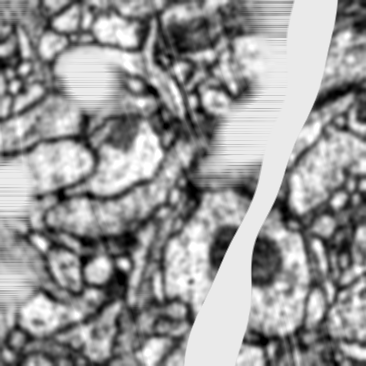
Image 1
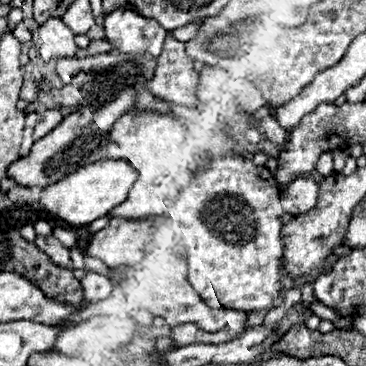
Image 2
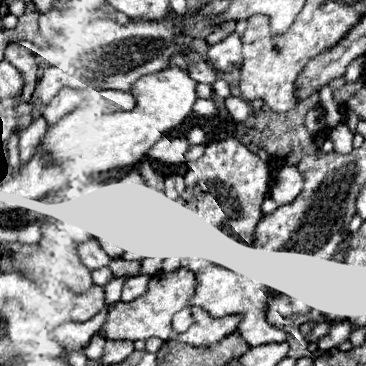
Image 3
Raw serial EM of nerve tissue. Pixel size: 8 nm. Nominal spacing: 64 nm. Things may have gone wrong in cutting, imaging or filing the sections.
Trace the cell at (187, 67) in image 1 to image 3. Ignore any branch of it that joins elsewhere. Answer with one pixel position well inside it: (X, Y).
(226, 56)

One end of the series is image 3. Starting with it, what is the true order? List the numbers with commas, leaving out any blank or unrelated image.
3, 2, 1

